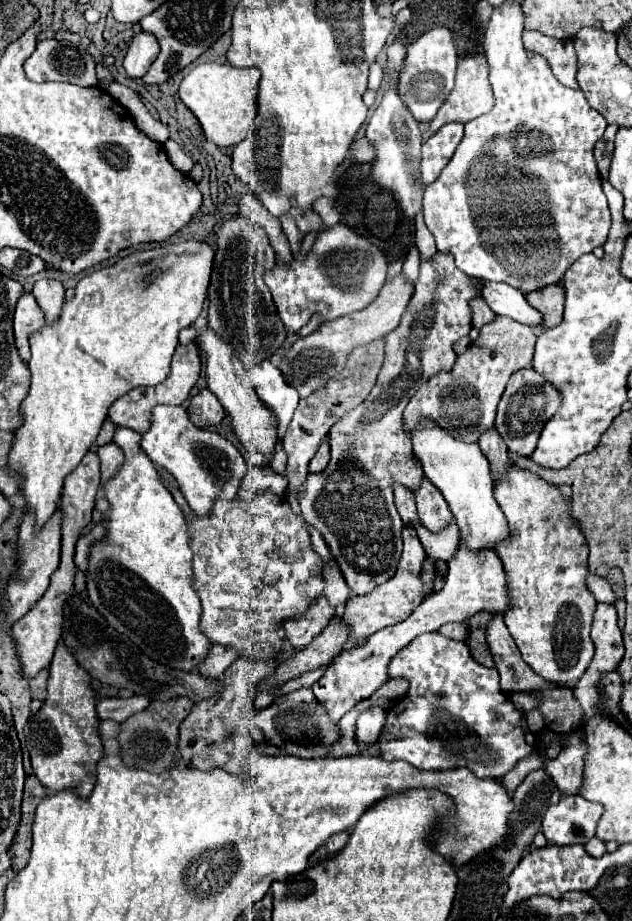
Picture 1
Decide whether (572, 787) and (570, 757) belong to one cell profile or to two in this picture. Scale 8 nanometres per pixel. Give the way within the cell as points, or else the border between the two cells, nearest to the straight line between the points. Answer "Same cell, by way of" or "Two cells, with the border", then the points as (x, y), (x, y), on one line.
Same cell, by way of (577, 770)

